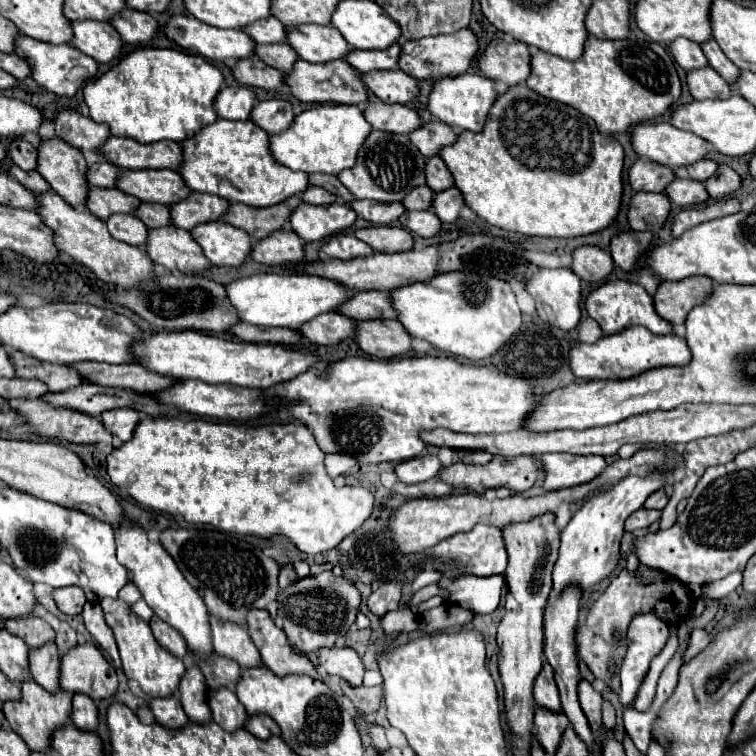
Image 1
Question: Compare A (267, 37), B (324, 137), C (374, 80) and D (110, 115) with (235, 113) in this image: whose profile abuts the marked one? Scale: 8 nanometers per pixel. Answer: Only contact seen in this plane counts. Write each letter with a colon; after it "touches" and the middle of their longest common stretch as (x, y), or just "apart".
A: apart
B: apart
C: apart
D: touches (214, 102)

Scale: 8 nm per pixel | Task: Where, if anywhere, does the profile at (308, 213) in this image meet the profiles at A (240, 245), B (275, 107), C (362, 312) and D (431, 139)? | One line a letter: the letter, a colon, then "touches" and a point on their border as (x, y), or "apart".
A: apart
B: apart
C: apart
D: apart

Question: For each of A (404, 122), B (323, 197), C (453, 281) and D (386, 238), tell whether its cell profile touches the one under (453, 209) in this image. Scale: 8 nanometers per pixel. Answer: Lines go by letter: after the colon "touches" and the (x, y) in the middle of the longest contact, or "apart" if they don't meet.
A: apart
B: apart
C: apart
D: apart

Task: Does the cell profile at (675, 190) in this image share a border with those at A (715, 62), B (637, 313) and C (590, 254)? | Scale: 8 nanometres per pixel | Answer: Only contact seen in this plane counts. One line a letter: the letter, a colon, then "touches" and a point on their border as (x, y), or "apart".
A: apart
B: apart
C: apart

